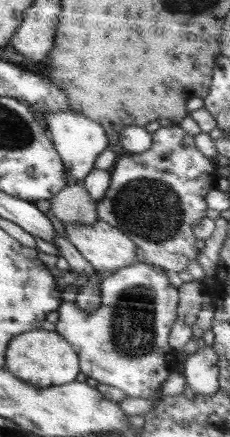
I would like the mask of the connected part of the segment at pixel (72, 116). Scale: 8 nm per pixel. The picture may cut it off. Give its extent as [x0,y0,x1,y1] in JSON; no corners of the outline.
[43,111,108,180]

